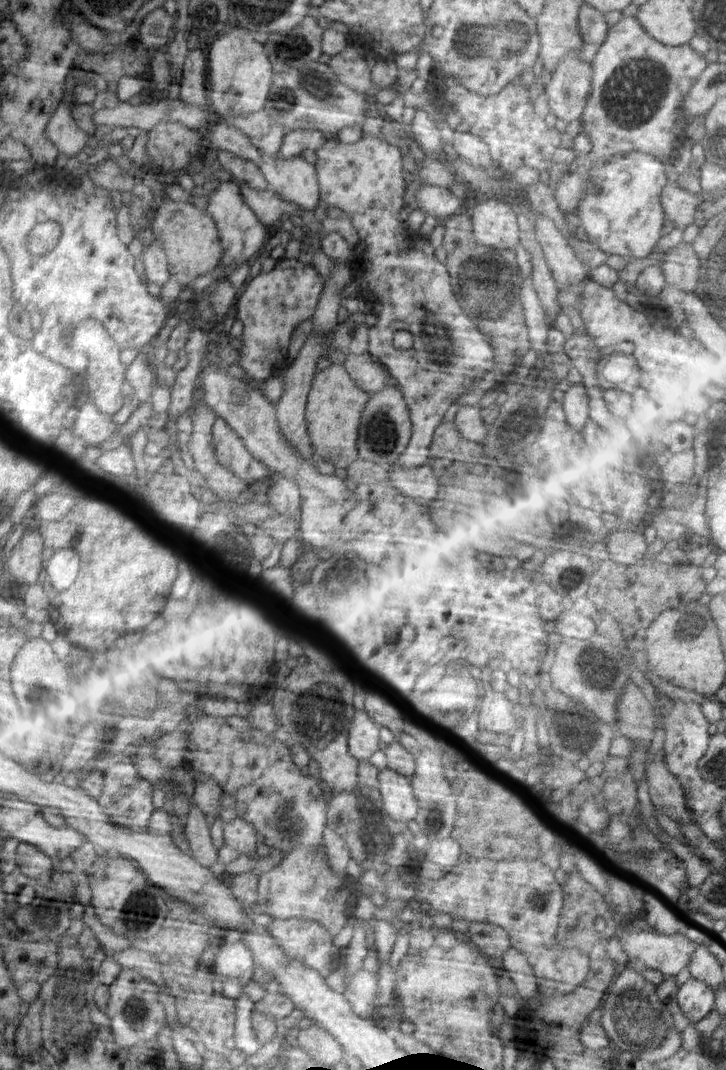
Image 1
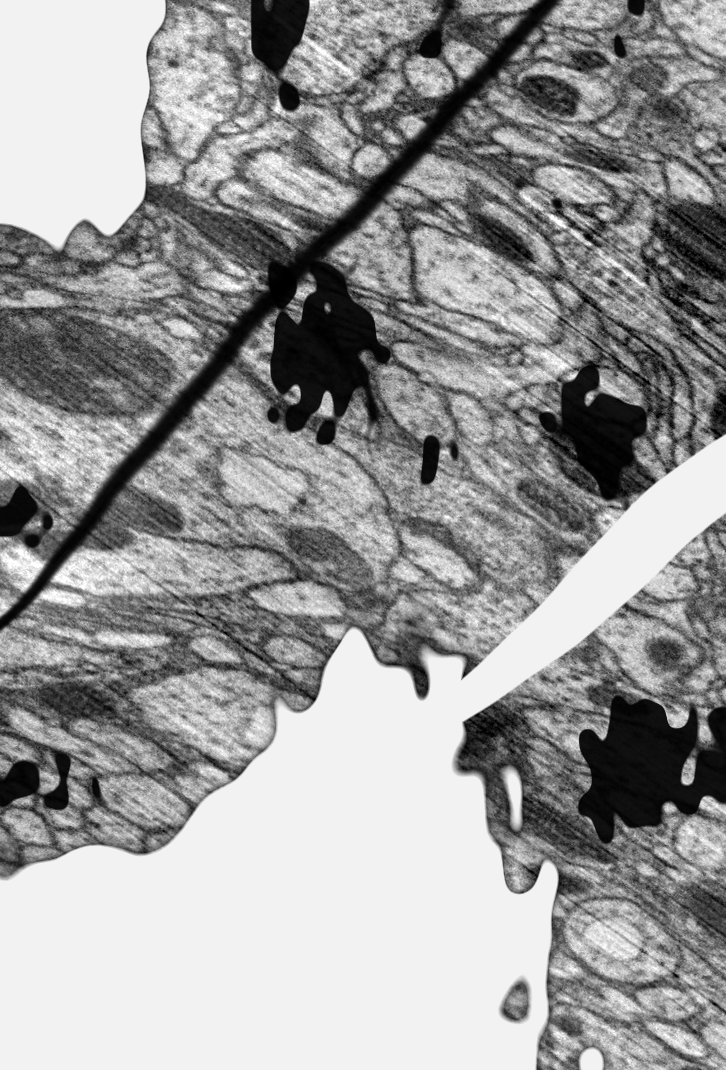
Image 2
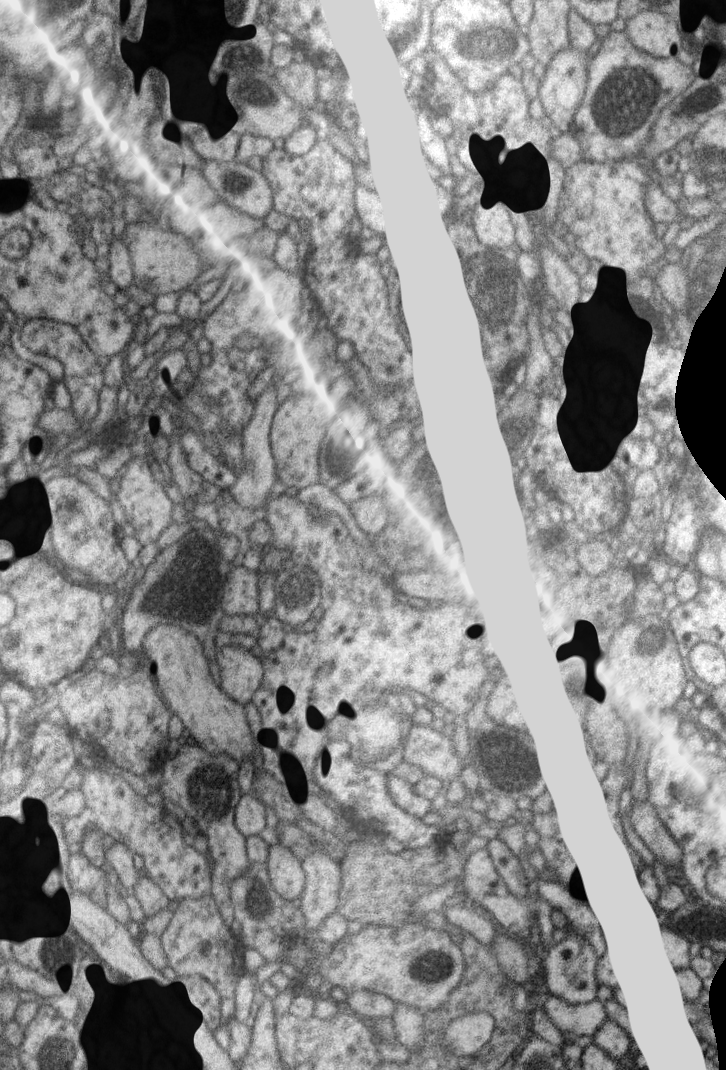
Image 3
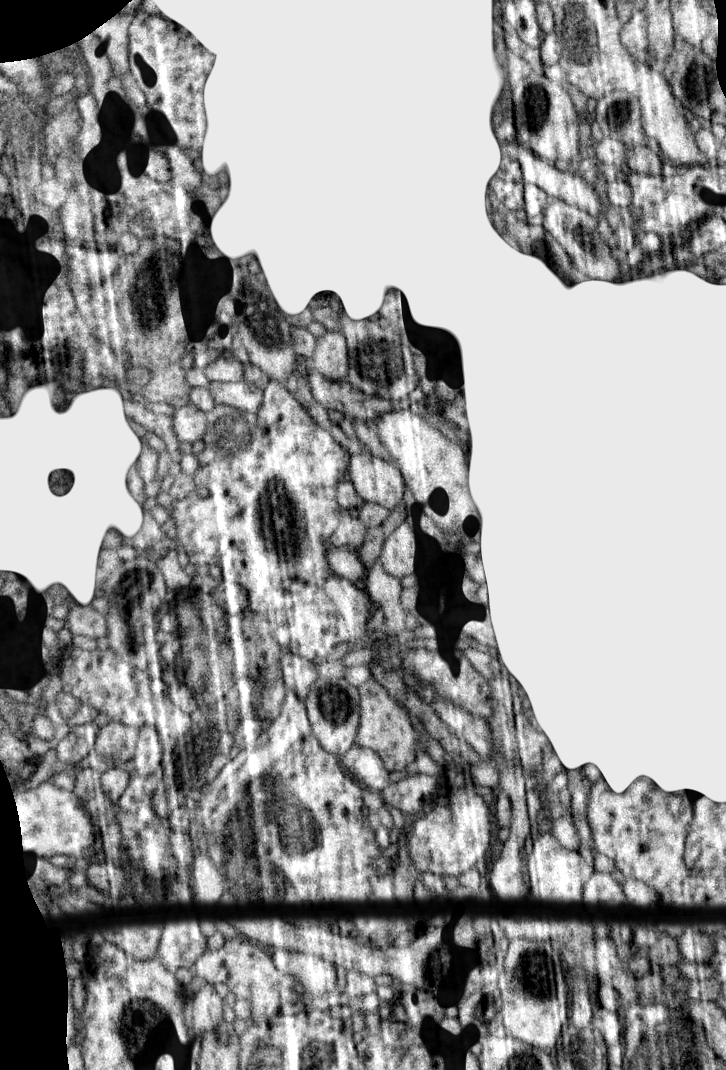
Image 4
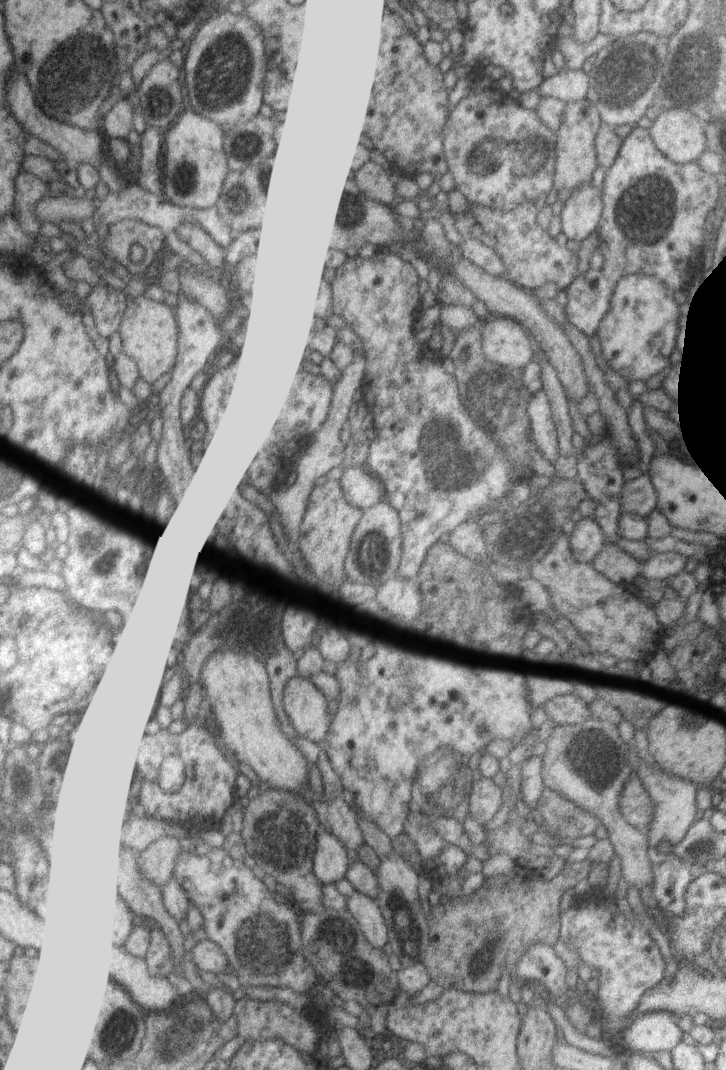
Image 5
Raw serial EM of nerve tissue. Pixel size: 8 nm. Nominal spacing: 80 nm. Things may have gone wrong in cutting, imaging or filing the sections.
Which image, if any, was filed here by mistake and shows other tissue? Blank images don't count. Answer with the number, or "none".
2

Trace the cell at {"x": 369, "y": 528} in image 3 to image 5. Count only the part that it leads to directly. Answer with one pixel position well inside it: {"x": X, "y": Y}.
{"x": 403, "y": 598}

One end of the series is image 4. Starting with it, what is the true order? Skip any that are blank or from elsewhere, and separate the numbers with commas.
4, 5, 1, 3

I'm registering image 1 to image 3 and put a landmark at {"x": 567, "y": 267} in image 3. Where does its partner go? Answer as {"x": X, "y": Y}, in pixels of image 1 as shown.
{"x": 572, "y": 263}

